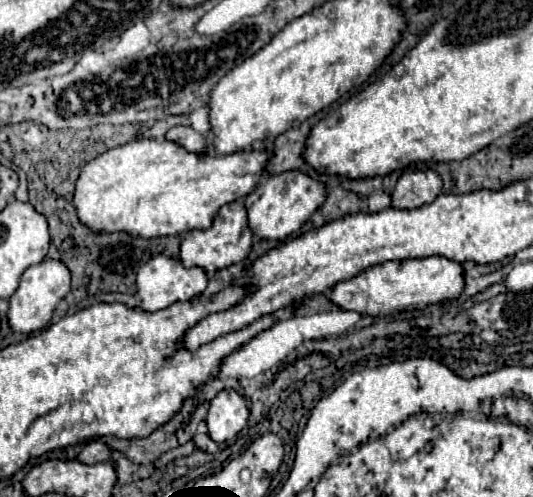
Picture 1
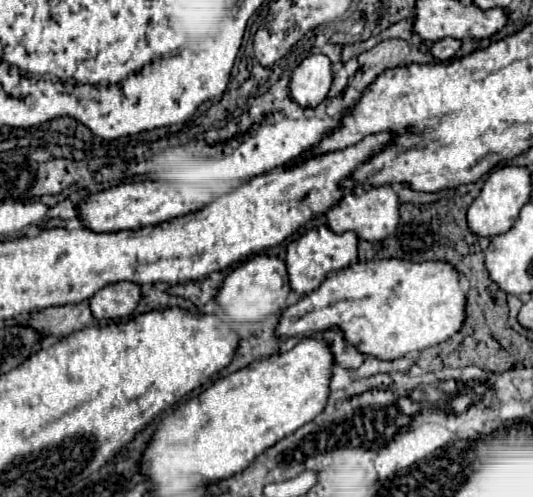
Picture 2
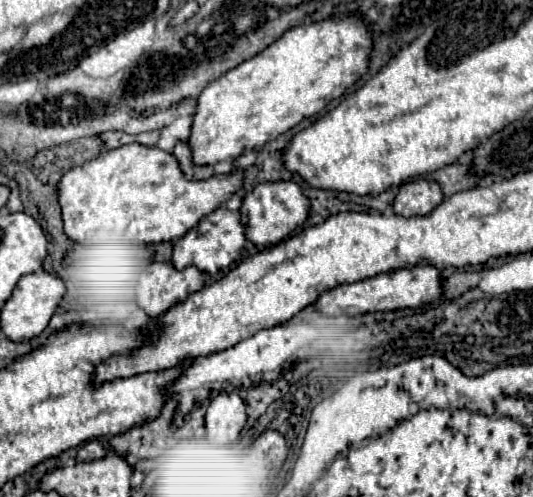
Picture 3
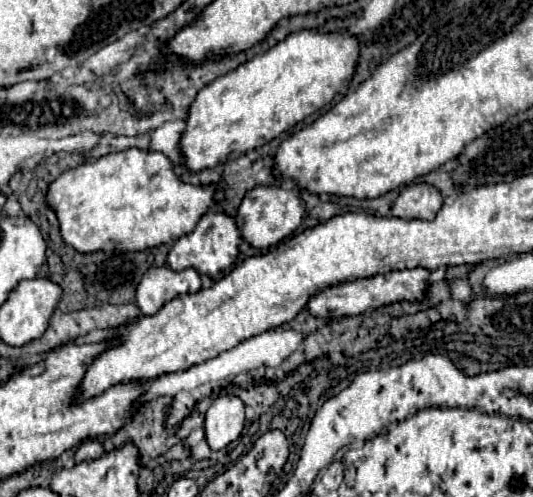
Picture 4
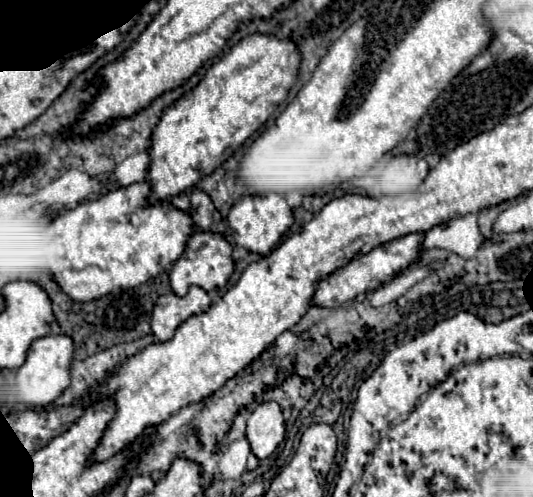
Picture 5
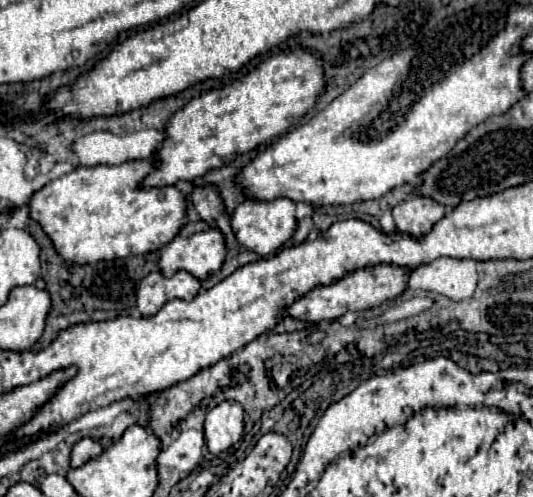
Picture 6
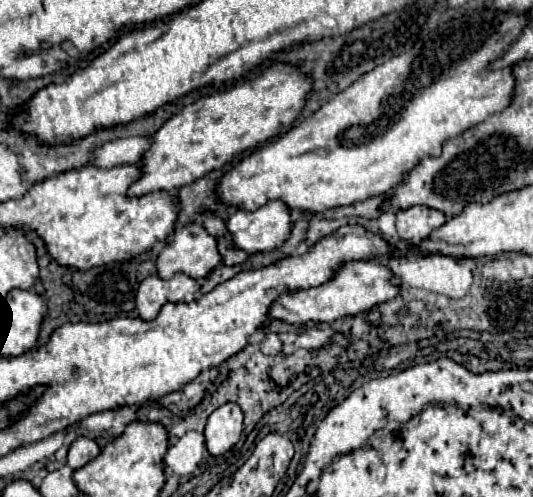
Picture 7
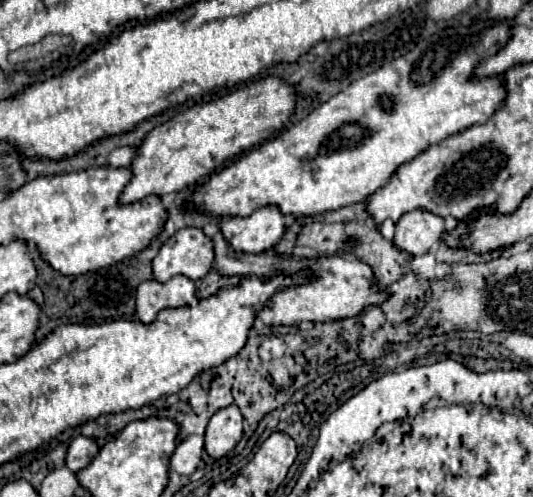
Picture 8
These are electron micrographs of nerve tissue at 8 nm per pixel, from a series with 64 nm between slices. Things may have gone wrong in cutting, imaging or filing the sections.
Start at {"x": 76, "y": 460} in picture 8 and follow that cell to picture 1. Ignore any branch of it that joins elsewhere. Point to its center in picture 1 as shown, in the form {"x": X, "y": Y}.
{"x": 95, "y": 452}

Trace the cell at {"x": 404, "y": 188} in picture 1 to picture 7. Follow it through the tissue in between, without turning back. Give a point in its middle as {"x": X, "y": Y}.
{"x": 415, "y": 224}

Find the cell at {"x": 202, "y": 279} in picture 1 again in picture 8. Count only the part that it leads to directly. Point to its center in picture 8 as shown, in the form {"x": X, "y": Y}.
{"x": 152, "y": 297}

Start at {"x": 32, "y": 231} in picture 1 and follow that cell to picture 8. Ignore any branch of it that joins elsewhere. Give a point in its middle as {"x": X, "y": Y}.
{"x": 5, "y": 268}

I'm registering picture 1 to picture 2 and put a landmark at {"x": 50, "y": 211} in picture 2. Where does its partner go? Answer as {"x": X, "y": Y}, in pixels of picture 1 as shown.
{"x": 484, "y": 282}

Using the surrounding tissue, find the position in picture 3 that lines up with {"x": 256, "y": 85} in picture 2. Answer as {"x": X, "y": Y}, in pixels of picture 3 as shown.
{"x": 280, "y": 412}

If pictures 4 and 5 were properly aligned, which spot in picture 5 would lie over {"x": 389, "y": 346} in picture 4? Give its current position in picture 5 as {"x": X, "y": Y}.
{"x": 408, "y": 315}

